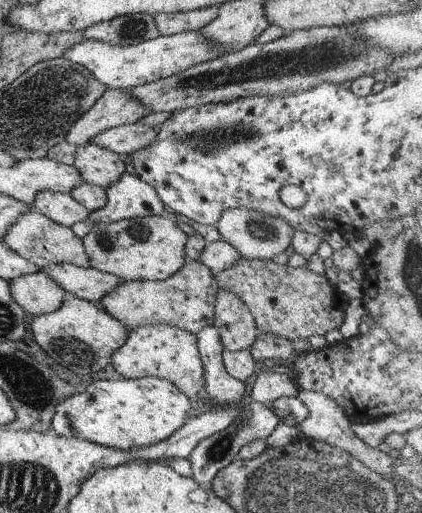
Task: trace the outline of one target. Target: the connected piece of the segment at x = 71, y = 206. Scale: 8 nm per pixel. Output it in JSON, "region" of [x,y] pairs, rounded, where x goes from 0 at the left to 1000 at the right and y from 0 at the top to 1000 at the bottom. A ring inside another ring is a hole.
{"region":[[[104,370],[88,376],[78,400],[81,407],[100,419],[164,444],[185,431],[209,435],[211,411],[192,396],[185,396],[166,376]]]}

